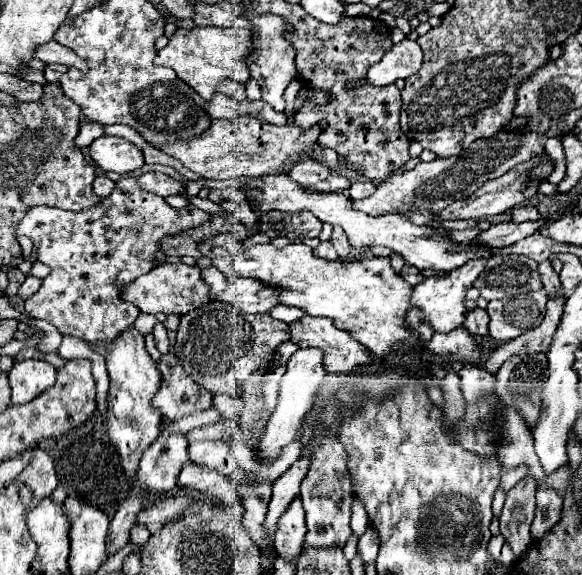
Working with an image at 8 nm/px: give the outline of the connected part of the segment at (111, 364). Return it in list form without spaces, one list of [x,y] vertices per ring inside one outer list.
[[[132,326],[124,330],[108,348],[106,348],[106,368],[110,376],[108,390],[108,436],[112,444],[118,448],[120,462],[126,470],[128,478],[134,478],[138,470],[138,462],[144,450],[158,438],[162,418],[150,406],[154,392],[160,388],[160,372],[156,362],[144,348],[144,334],[134,330]]]

